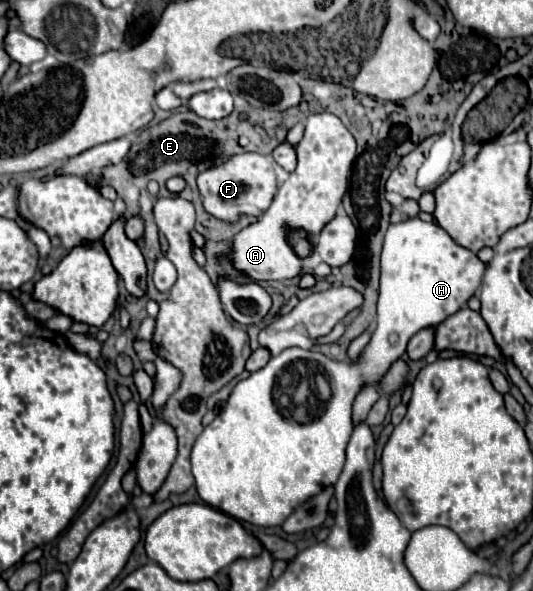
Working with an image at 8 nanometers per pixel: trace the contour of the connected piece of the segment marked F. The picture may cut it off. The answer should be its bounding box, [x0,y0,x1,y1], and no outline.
[197,154,277,224]

